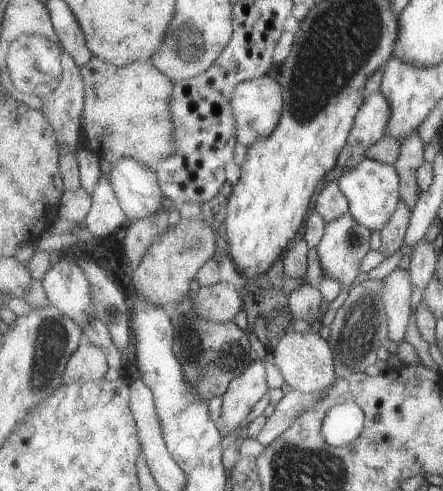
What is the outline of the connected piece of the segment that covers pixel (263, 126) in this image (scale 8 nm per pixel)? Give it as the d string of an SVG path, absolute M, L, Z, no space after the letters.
M268 75L239 83L232 96L234 115L239 123L239 142L250 147L259 139L269 138L280 123L285 104L282 84Z

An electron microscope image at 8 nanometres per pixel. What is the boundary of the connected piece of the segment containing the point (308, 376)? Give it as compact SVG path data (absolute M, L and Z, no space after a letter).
M289 330L281 336L273 347L273 360L284 381L292 390L299 390L303 394L313 394L325 391L337 379L337 367L334 362L334 350L325 338L318 332L295 332Z

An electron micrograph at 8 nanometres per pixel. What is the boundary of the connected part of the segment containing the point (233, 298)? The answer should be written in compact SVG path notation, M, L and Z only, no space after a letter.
M228 281L200 287L193 300L198 302L196 310L200 317L214 323L233 321L243 308L243 300L237 288Z

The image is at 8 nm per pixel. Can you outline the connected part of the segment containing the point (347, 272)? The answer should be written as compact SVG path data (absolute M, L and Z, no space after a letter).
M350 212L325 224L325 235L316 248L318 258L323 274L341 282L343 290L349 290L347 287L351 286L355 282L355 278L361 273L361 262L367 256L367 252L371 251L371 234L373 232L367 226L359 224Z

